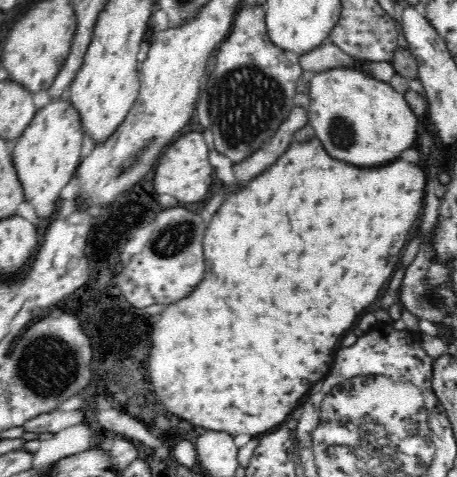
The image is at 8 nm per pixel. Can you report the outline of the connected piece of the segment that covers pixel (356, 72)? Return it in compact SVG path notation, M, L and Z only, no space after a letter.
M332 66L320 72L310 73L306 92L310 99L307 110L309 123L332 158L366 168L382 166L386 162L396 160L406 148L411 148L416 142L417 115L408 106L404 95L398 93L390 83L377 79L373 74L362 71L357 66Z

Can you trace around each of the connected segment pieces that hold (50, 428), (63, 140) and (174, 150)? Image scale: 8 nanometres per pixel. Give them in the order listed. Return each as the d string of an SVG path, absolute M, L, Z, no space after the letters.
M54 409L48 414L39 414L36 418L26 421L22 428L27 432L52 433L56 435L62 430L87 423L84 409Z
M60 97L52 98L45 106L37 109L24 133L16 140L12 150L14 166L22 182L26 201L34 205L39 218L48 218L56 210L60 190L77 171L84 137L79 111L69 100Z
M190 132L182 138L178 138L166 154L162 154L158 166L156 166L156 176L154 176L154 190L158 194L170 194L180 202L198 202L206 198L210 186L212 186L212 166L208 162L208 146L202 134Z

